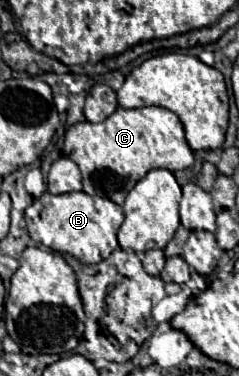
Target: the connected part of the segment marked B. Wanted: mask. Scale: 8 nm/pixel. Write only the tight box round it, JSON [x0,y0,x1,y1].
[25,191,123,263]

